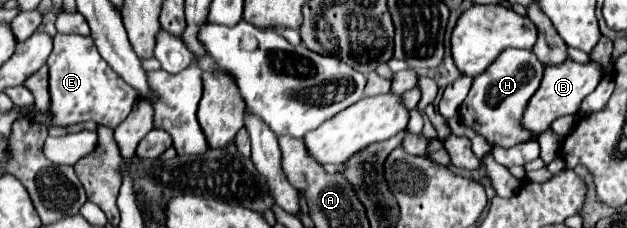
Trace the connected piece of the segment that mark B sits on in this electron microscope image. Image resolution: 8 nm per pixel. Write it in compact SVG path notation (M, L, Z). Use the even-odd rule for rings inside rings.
M567 58L561 66L559 64L557 66L545 66L543 82L541 82L539 90L535 92L533 100L529 100L529 108L525 110L525 116L523 116L525 128L529 128L537 136L543 130L547 130L551 126L551 122L557 120L559 116L577 114L583 98L589 96L597 88L601 78L603 78L603 66L593 62L593 60L589 60L587 64L579 64L573 58Z

